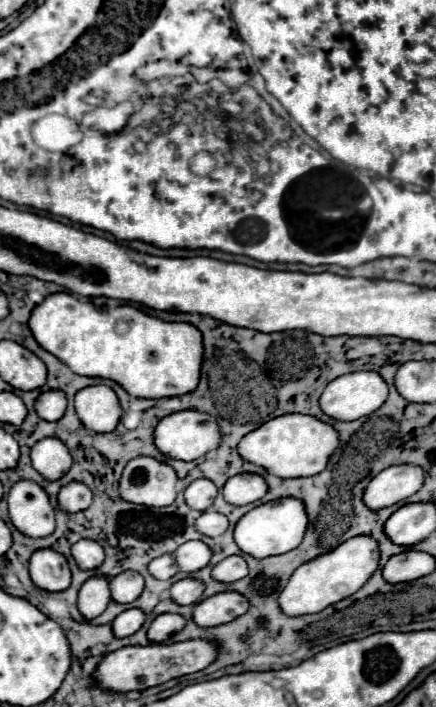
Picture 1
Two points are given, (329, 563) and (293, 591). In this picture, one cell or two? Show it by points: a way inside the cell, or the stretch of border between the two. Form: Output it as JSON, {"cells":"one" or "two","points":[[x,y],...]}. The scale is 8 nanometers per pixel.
{"cells":"one","points":[[314,584]]}

